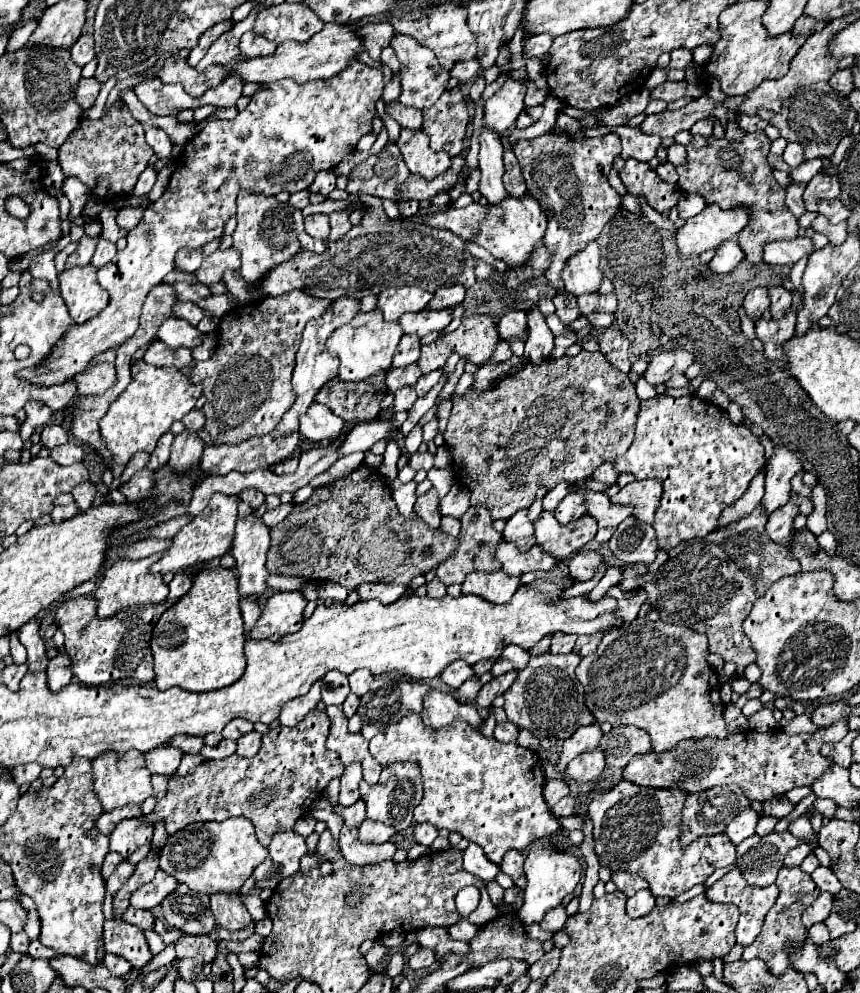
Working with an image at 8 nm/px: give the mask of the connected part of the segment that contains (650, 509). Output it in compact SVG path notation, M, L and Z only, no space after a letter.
M658 479L648 481L634 481L626 487L622 487L610 501L614 505L632 505L634 517L652 523L662 495L662 483Z

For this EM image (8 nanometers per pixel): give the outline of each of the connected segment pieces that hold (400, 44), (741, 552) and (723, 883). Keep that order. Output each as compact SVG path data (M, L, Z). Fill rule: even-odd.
M396 33L390 45L396 51L396 57L400 61L400 85L402 85L402 93L398 97L398 103L402 103L406 107L416 107L416 109L432 107L438 101L438 97L444 93L444 89L446 89L446 83L450 79L448 71L444 71L440 67L436 55L430 49L424 49L412 37L404 37L404 35Z
M758 505L748 517L712 531L704 539L684 541L670 549L668 561L656 573L646 573L644 577L626 573L620 579L632 581L632 587L644 587L648 591L648 603L660 613L662 621L704 633L710 641L710 653L720 655L726 663L734 663L738 677L744 677L746 665L756 659L742 631L742 623L752 611L754 601L762 597L774 581L800 571L788 547L770 541L764 533L766 519Z
M738 869L728 871L720 881L716 881L706 897L716 903L734 903L740 909L740 921L736 929L736 941L740 945L750 945L762 929L764 915L774 905L778 897L778 887L748 887Z

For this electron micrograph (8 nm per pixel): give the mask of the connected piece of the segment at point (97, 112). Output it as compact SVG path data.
M110 79L108 83L104 83L104 85L101 86L100 92L96 98L94 105L86 111L86 116L89 119L99 119L103 116L103 111L108 95L110 93L110 89L112 89L114 85L116 85L116 81L114 81L114 79Z

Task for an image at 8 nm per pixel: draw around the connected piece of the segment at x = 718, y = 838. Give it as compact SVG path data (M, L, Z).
M620 781L612 789L596 793L588 803L588 815L594 823L594 853L600 865L612 873L636 873L648 881L648 889L654 897L668 899L704 883L716 869L730 867L736 859L736 849L724 833L702 835L686 849L678 845L686 795L684 789L650 789L628 781Z

